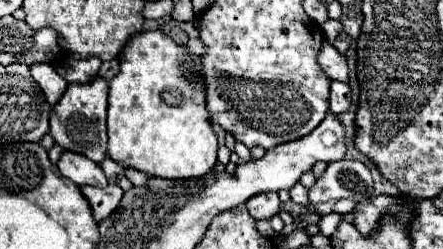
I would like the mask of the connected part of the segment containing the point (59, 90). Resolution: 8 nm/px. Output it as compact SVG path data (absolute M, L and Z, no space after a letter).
M32 64L30 74L40 84L42 92L46 94L46 100L50 104L56 104L62 98L68 82L62 76L58 76L58 72L50 64Z

